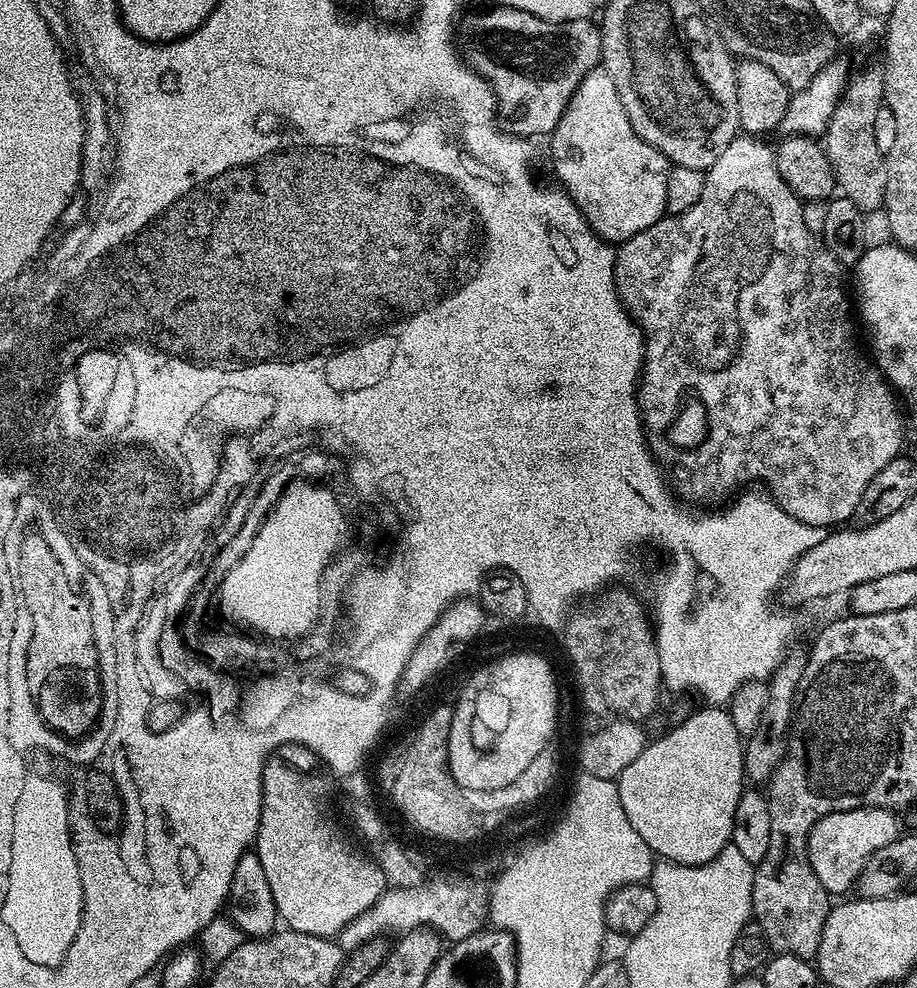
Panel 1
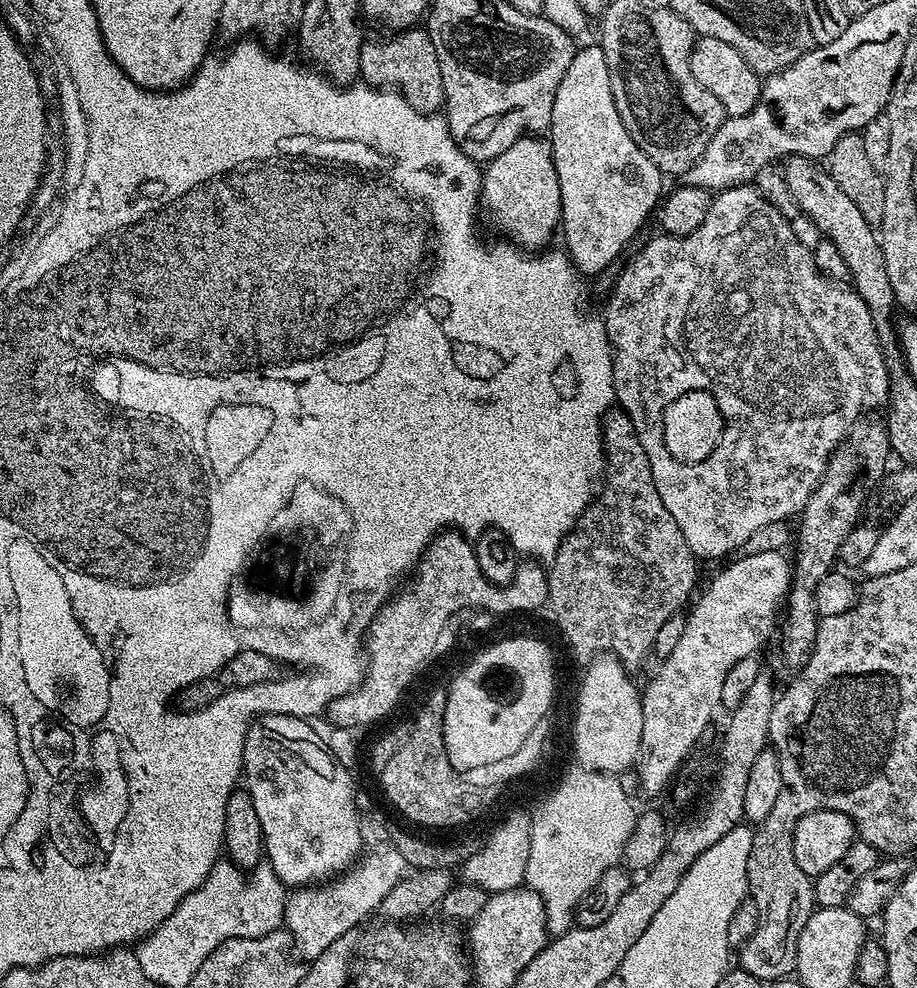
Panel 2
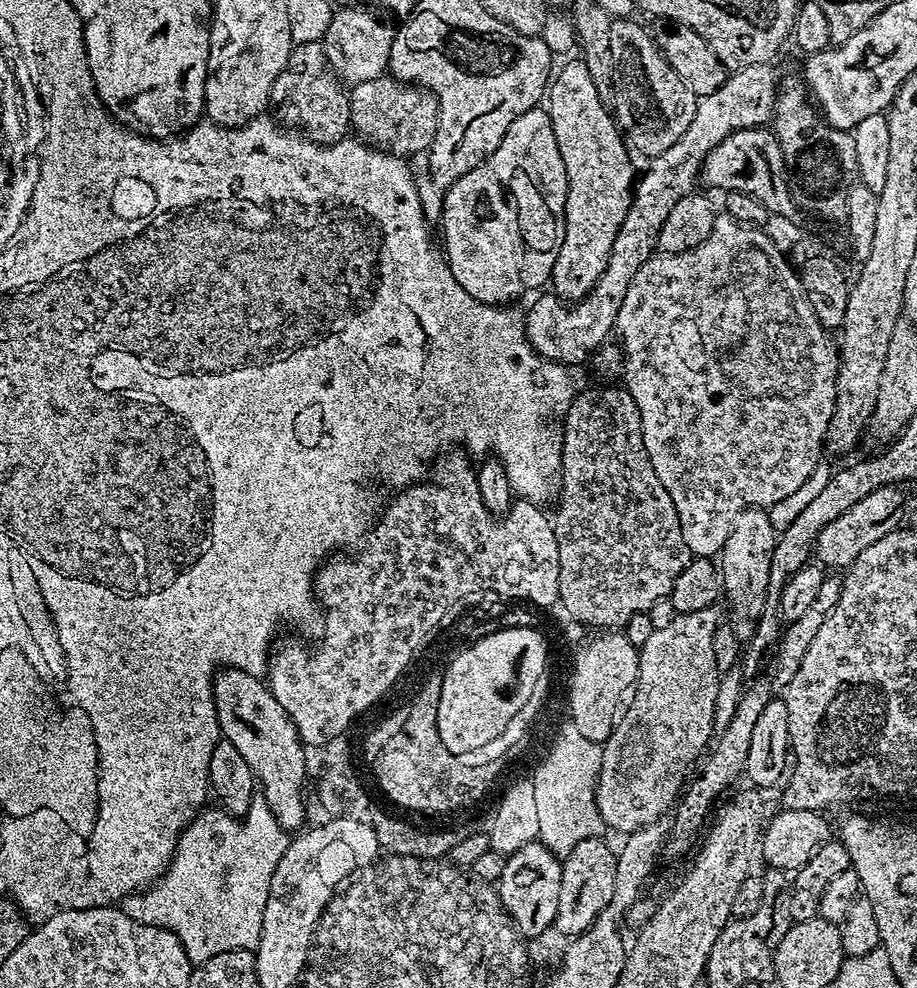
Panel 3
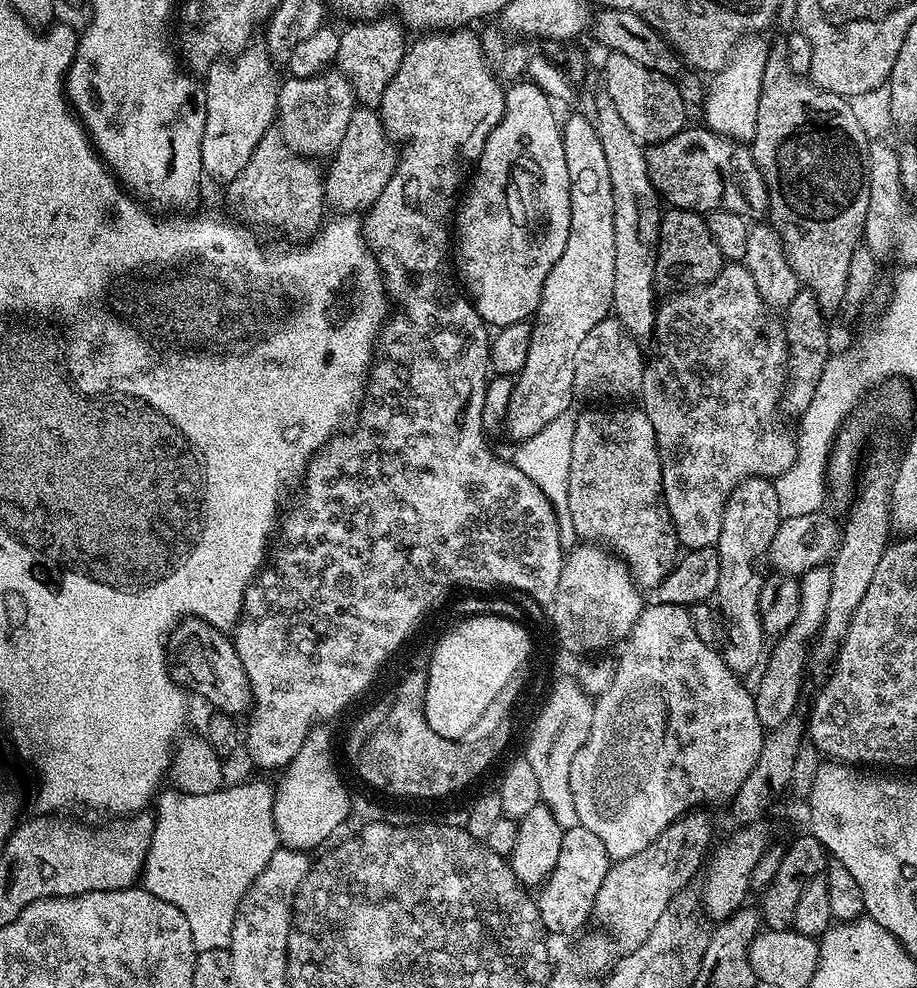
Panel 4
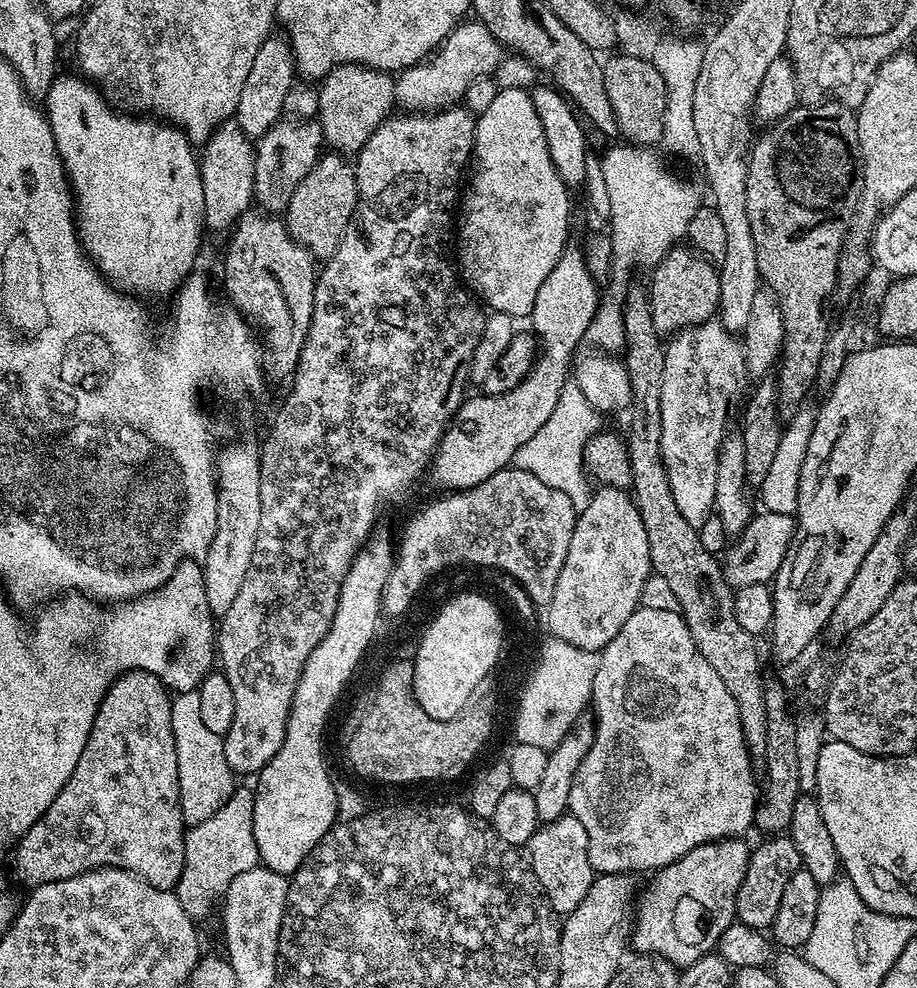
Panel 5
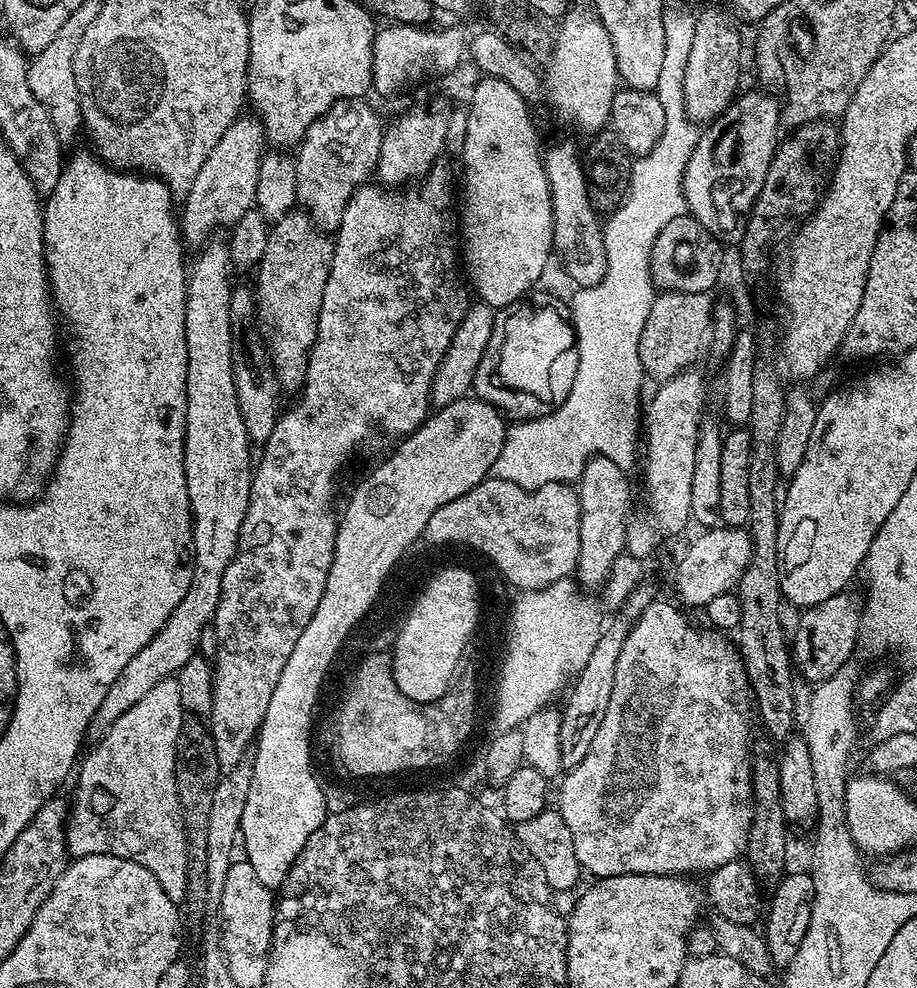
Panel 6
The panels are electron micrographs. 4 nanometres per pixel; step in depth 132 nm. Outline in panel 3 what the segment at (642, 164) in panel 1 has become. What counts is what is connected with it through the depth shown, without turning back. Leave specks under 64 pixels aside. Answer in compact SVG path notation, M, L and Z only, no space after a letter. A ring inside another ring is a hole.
M575 59L562 65L560 73L558 68L546 89L546 111L554 126L558 154L562 154L568 179L564 237L550 281L551 291L564 302L581 300L598 282L602 270L606 270L610 246L614 246L618 226L626 218L634 191L629 145L622 139L605 99L594 86L590 70L586 70L583 59Z

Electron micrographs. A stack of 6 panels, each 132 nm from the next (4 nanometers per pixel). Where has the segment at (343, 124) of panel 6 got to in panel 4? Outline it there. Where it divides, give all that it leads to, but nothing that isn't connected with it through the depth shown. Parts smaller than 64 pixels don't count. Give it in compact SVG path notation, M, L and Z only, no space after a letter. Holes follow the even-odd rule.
M388 14L381 15L379 18L364 18L349 24L352 25L345 32L343 30L339 33L335 67L352 83L352 91L361 105L379 105L380 96L386 90L390 78L394 76L404 57L405 29Z

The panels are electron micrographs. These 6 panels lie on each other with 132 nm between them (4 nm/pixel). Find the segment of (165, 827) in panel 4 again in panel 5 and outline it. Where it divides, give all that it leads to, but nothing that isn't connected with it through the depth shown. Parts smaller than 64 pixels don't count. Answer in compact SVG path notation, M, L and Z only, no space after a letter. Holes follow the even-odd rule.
M242 786L237 787L233 795L229 800L212 814L210 818L204 822L198 822L197 825L189 827L184 833L184 859L185 864L182 866L182 876L178 878L176 887L174 889L177 898L182 902L182 910L186 910L186 914L193 918L199 918L199 916L208 916L212 912L212 907L221 903L224 892L230 886L230 882L234 882L234 878L238 878L238 874L246 874L246 870L257 867L260 864L260 855L258 854L258 846L254 842L254 795L251 791L248 792Z

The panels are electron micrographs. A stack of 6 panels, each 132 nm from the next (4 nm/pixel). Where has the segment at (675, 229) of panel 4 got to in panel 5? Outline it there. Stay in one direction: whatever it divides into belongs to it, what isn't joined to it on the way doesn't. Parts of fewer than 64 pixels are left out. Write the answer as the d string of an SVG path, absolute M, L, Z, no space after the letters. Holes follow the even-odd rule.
M688 246L670 249L651 269L652 285L647 285L654 330L668 338L684 328L706 323L717 315L720 306L720 274L713 261Z

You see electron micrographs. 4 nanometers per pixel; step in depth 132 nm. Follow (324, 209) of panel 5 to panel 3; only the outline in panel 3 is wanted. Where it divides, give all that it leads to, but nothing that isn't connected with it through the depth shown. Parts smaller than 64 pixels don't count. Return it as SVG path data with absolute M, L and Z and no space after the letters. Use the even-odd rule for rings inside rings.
M385 74L370 82L351 85L348 105L351 131L363 143L377 150L408 158L411 152L427 153L434 142L440 121L440 104L436 95L419 86L404 84Z

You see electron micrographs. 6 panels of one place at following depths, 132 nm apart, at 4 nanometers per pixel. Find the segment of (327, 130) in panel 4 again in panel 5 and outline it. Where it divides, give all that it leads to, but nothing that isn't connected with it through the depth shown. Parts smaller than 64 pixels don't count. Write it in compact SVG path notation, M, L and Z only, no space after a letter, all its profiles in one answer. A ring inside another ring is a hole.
M281 118L270 130L266 130L264 136L255 141L254 147L256 161L252 194L255 203L269 214L283 214L288 209L294 190L298 190L298 182L302 182L306 174L310 174L310 170L322 155L325 142L320 121L316 118Z

